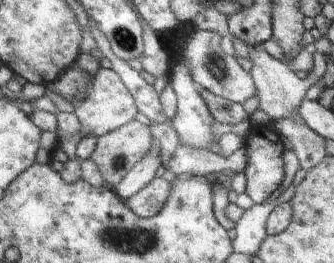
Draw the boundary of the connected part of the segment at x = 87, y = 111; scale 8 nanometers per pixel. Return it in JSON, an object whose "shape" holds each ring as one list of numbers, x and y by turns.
{"shape":[[112,68,101,69,92,95,84,103,81,103,75,111,84,123,84,129,82,129,84,137,90,137,90,135,103,137,112,131,117,131,124,125,135,121,138,112,139,108,134,95,130,93,130,89,122,81,122,77]]}

